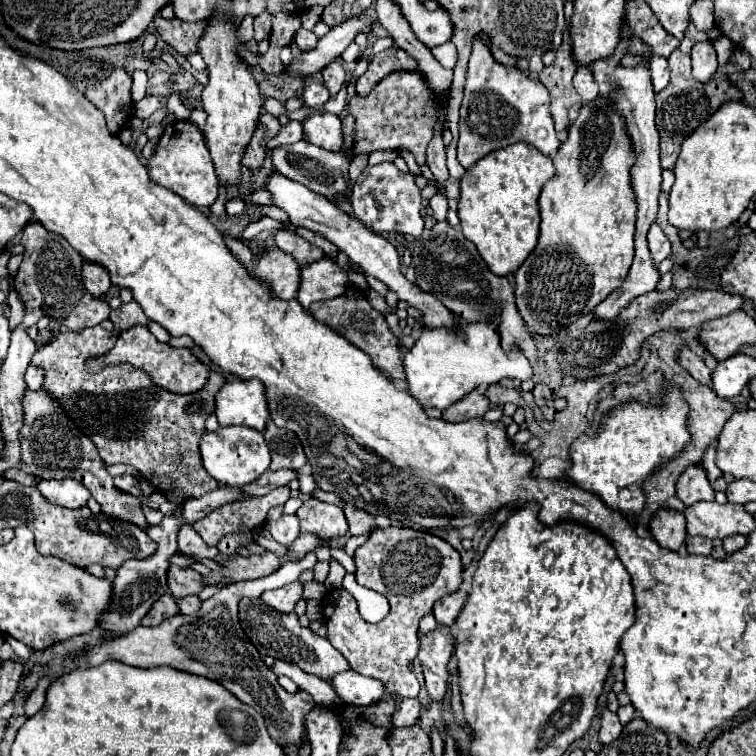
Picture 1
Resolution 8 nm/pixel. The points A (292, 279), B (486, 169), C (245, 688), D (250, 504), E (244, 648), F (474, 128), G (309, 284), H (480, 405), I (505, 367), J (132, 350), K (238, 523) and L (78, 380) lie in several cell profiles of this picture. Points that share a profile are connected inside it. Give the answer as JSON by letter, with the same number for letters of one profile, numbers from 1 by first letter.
{"A":1,"B":2,"C":3,"D":4,"E":3,"F":5,"G":6,"H":7,"I":8,"J":9,"K":4,"L":10}

